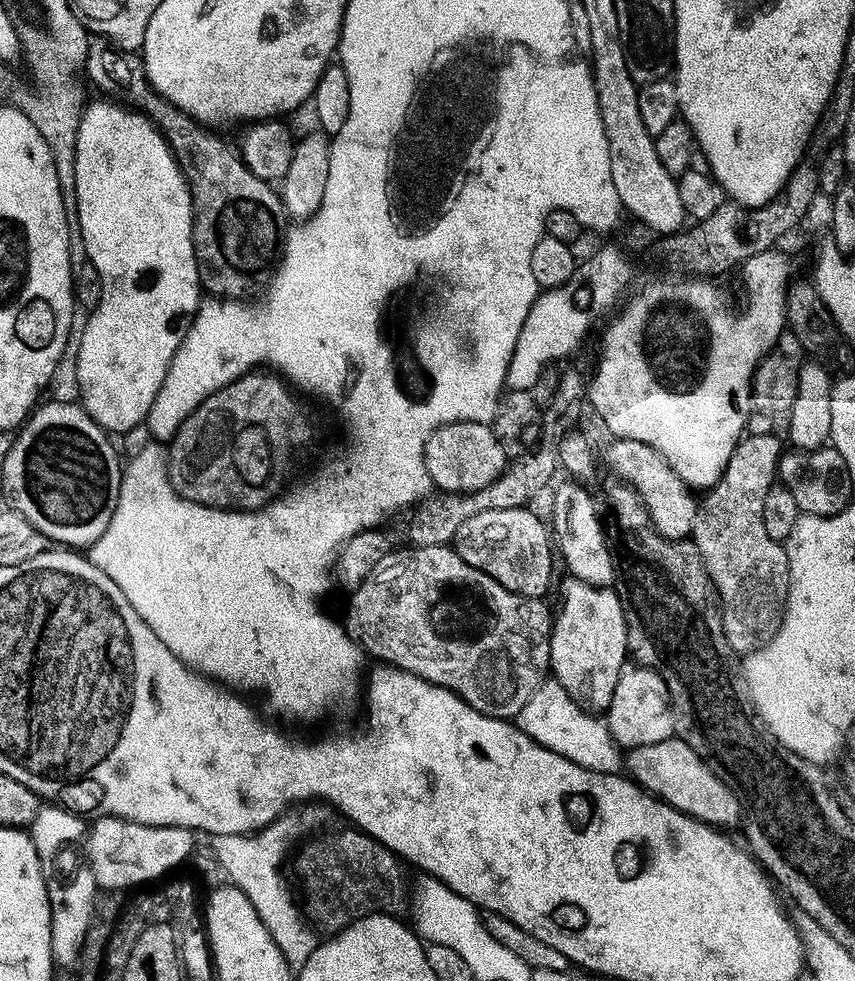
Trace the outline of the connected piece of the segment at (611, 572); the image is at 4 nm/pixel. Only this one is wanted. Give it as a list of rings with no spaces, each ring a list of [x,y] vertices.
[[[578,482],[555,485],[556,501],[552,504],[551,529],[564,558],[564,564],[577,580],[586,582],[595,588],[613,587],[612,579],[616,576],[616,564],[612,561],[612,552],[608,549],[608,540],[604,537],[604,528],[600,525],[600,516],[596,513],[596,504],[592,501],[589,490]]]

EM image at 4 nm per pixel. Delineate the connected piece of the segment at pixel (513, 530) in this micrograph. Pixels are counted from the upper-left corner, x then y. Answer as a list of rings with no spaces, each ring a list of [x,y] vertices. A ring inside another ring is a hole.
[[[525,506],[523,508],[511,508],[510,510],[482,510],[482,514],[474,514],[474,518],[469,518],[468,521],[462,522],[462,527],[458,529],[458,534],[454,541],[454,547],[460,557],[466,562],[470,562],[470,566],[474,566],[478,570],[482,570],[488,575],[489,580],[498,582],[502,586],[506,586],[506,590],[516,592],[520,596],[531,596],[533,598],[544,598],[547,597],[548,587],[552,584],[552,552],[554,556],[554,544],[550,539],[550,528],[547,523],[544,524],[539,520],[538,517],[532,513],[531,507]]]

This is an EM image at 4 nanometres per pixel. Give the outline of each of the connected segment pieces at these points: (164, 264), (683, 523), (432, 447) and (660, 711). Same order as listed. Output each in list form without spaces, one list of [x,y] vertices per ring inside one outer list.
[[[96,100],[87,105],[81,111],[80,125],[78,126],[78,134],[76,135],[76,157],[74,158],[74,186],[76,187],[74,193],[74,199],[77,202],[78,220],[81,223],[82,237],[86,246],[86,254],[88,260],[98,270],[98,278],[100,279],[100,301],[96,304],[95,308],[91,309],[87,313],[88,321],[84,324],[84,333],[80,336],[80,349],[76,352],[76,380],[80,383],[80,396],[82,406],[87,410],[92,417],[99,422],[100,427],[109,434],[123,434],[131,430],[134,426],[145,423],[148,418],[148,411],[150,406],[154,402],[154,398],[158,394],[158,390],[164,385],[164,379],[168,373],[168,367],[170,362],[174,358],[174,354],[178,350],[178,346],[184,340],[185,334],[188,332],[188,328],[192,325],[192,320],[196,317],[196,309],[200,307],[202,303],[202,285],[200,282],[200,267],[196,264],[196,255],[194,254],[194,246],[192,245],[192,196],[188,193],[188,183],[184,180],[184,175],[180,172],[180,168],[176,165],[176,160],[172,156],[172,152],[168,149],[168,144],[160,134],[160,129],[148,119],[142,112],[137,112],[131,107],[123,106],[119,108],[116,104],[111,104],[108,100]]]
[[[613,439],[606,448],[608,464],[616,475],[617,481],[623,482],[639,494],[640,501],[646,506],[648,519],[659,536],[668,540],[687,540],[692,535],[694,518],[698,507],[698,500],[688,483],[666,462],[658,450],[654,450],[646,442]]]
[[[458,422],[442,426],[428,435],[424,461],[433,485],[440,492],[474,492],[490,486],[503,475],[505,445],[496,440],[491,427],[474,422]]]
[[[625,667],[618,678],[618,686],[614,686],[614,698],[607,706],[606,723],[613,741],[624,750],[669,739],[674,732],[672,705],[668,703],[668,688],[662,677],[648,668]]]

